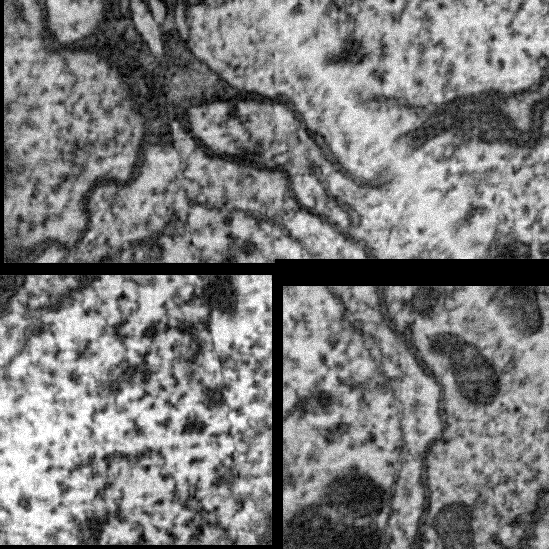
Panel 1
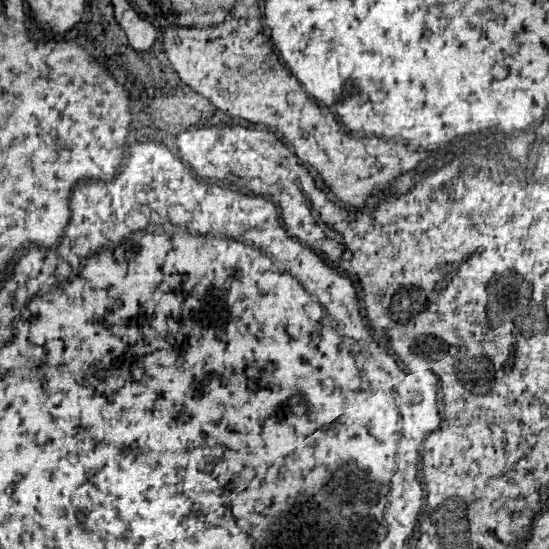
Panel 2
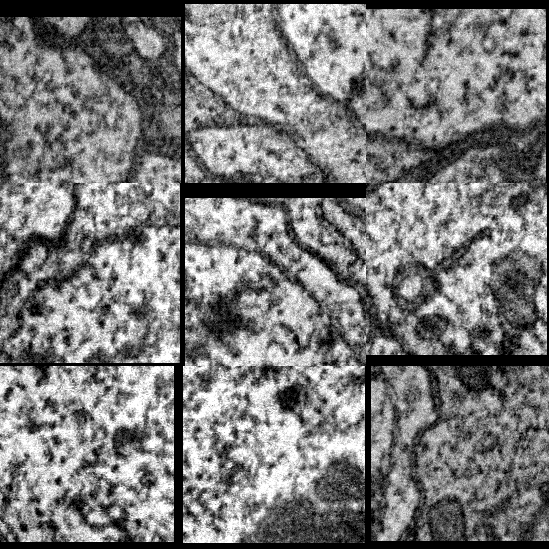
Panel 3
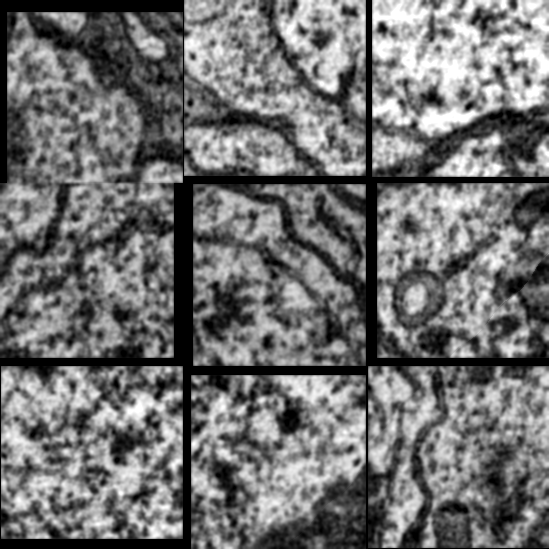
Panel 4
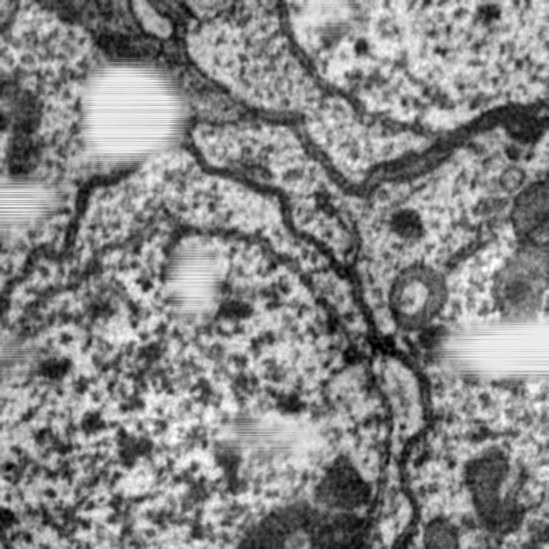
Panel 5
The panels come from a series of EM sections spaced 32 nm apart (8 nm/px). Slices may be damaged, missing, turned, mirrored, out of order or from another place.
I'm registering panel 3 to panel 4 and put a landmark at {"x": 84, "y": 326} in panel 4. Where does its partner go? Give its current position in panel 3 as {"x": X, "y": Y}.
{"x": 100, "y": 322}

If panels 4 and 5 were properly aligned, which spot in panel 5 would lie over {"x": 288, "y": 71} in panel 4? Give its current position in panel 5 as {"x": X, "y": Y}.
{"x": 297, "y": 70}

